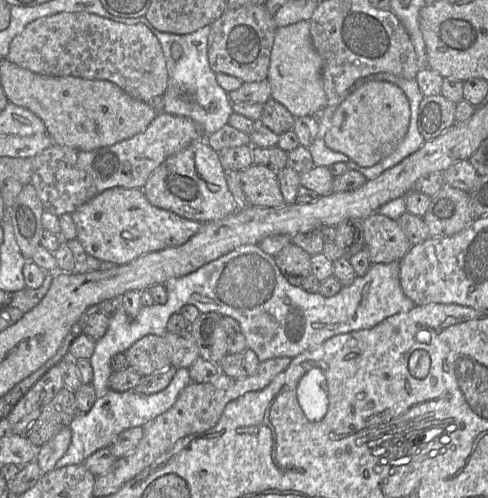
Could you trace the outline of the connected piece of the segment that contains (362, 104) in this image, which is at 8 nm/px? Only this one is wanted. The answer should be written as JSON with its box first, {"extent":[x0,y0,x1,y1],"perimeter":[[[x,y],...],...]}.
{"extent":[324,81,411,167],"perimeter":[[[369,81],[336,110],[324,137],[325,145],[362,167],[372,167],[389,156],[406,136],[411,110],[407,96],[395,84]]]}

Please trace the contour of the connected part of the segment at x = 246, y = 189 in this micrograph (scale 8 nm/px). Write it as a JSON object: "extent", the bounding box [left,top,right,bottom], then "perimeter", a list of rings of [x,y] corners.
{"extent":[239,165,285,207],"perimeter":[[[251,165],[239,172],[240,185],[248,205],[281,207],[285,204],[277,172],[266,166]]]}

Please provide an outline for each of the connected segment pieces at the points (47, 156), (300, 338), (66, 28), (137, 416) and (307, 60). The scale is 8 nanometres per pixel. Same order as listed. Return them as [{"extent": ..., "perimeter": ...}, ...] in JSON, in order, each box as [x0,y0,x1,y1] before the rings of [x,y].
[{"extent":[31,112,203,216],"perimeter":[[[158,112],[146,130],[112,146],[82,151],[53,143],[33,157],[31,183],[44,209],[61,216],[110,188],[143,189],[152,173],[170,156],[203,138],[198,125],[185,116]]]},{"extent":[122,244,415,363],"perimeter":[[[246,244],[189,275],[170,279],[164,284],[168,292],[166,303],[142,306],[136,317],[130,317],[122,324],[126,330],[139,327],[143,329],[146,324],[146,327],[154,328],[152,334],[164,336],[167,333],[169,318],[181,312],[185,305],[191,304],[196,306],[200,313],[216,312],[236,319],[241,326],[241,333],[247,340],[247,347],[256,353],[260,363],[277,357],[294,358],[304,351],[317,348],[333,336],[360,329],[370,329],[389,316],[411,310],[415,304],[404,294],[399,273],[399,261],[371,264],[363,276],[356,275],[350,285],[343,286],[332,297],[325,297],[319,292],[309,293],[301,286],[291,285],[281,273],[274,256],[264,252],[258,244]]]},{"extent":[6,12,169,103],"perimeter":[[[60,12],[37,18],[12,39],[6,58],[45,76],[107,80],[145,103],[161,98],[169,85],[161,44],[145,25],[120,24],[87,12]]]},{"extent":[55,368,191,468],"perimeter":[[[177,368],[176,374],[164,390],[145,395],[128,390],[116,392],[107,390],[98,396],[91,410],[79,413],[71,422],[71,443],[66,453],[58,460],[55,468],[73,464],[82,464],[96,451],[109,447],[122,432],[134,427],[146,427],[152,420],[168,411],[176,402],[182,390],[191,382],[188,368]]]},{"extent":[266,21,327,118],"perimeter":[[[309,21],[277,28],[266,78],[271,87],[271,99],[284,105],[295,118],[319,115],[327,106],[322,67],[322,58],[312,43]]]}]

